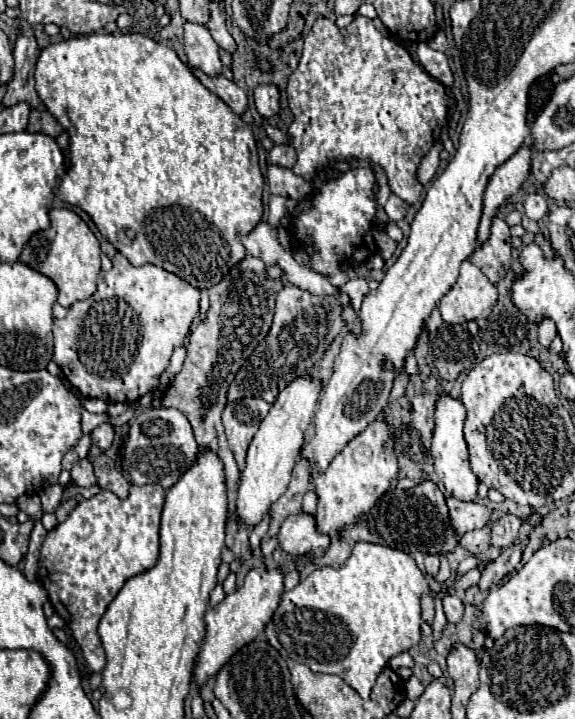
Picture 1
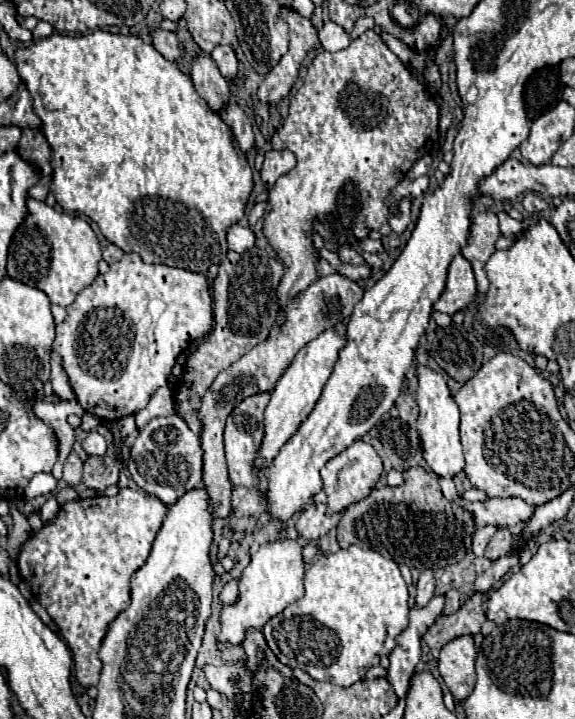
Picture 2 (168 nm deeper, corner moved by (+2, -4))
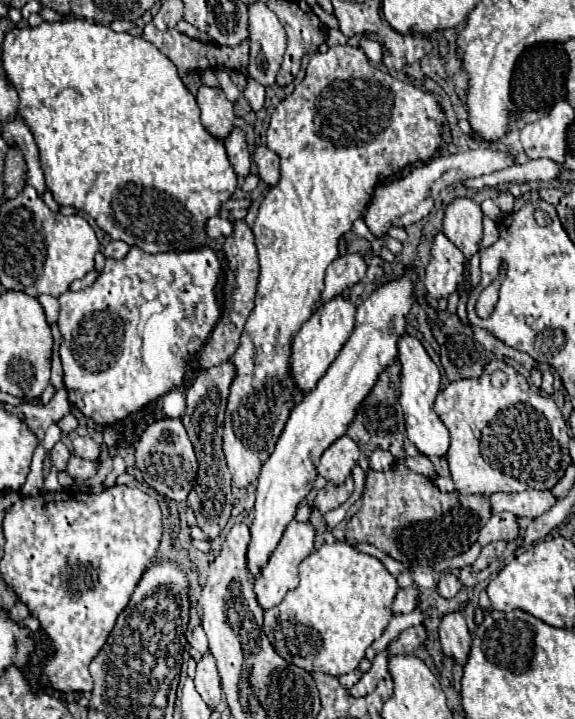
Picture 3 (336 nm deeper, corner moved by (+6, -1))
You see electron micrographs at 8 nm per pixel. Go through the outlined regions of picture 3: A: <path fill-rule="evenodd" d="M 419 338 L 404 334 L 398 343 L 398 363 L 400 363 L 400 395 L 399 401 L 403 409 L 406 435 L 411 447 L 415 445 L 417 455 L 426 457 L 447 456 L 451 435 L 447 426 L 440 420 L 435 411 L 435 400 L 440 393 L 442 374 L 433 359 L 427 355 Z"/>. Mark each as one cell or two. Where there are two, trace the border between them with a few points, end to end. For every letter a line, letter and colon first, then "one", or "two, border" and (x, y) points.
A: one

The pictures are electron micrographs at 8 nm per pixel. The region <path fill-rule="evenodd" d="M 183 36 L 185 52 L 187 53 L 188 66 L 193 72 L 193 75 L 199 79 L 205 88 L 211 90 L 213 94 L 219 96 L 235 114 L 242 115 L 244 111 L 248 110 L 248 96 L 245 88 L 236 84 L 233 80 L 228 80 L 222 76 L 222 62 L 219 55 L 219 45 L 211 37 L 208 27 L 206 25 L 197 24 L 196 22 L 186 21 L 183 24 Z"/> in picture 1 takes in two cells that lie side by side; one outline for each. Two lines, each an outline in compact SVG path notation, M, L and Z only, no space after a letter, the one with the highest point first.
M186 21L183 24L185 52L188 66L200 68L209 76L222 72L222 62L219 55L219 45L211 37L206 25Z
M189 66L193 75L199 79L205 88L211 90L213 94L219 96L235 114L242 115L248 110L248 96L245 88L236 84L233 80L228 80L221 73L216 76L209 76L202 72L200 68Z

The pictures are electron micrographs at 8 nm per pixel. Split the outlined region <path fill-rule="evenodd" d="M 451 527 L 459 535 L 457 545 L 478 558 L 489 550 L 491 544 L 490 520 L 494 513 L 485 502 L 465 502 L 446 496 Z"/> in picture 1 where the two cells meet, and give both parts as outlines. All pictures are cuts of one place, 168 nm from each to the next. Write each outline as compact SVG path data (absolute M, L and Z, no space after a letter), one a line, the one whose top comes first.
M446 496L451 527L460 537L470 530L483 528L490 524L494 513L489 510L485 502L465 502L458 498Z
M488 524L483 526L483 528L470 530L466 534L463 534L459 538L459 541L457 541L457 545L471 552L471 555L482 558L482 555L492 546L491 536L491 527Z

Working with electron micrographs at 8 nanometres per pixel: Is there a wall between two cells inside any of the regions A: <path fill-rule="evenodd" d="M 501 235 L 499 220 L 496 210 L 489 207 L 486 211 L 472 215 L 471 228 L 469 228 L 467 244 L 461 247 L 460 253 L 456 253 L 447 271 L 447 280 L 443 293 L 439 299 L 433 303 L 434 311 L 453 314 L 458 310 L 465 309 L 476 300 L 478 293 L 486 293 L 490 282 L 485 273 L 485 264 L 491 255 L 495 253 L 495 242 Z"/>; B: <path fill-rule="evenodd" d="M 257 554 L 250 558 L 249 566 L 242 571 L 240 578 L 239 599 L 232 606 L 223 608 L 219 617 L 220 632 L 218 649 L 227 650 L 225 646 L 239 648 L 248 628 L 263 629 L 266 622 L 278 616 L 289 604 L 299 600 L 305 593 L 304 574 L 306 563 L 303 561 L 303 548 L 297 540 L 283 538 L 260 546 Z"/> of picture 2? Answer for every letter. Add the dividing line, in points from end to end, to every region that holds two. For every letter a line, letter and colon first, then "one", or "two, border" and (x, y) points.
A: two, border (461, 253), (470, 264), (475, 278), (475, 290), (477, 293)
B: one

